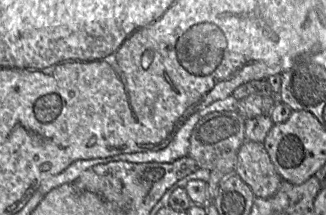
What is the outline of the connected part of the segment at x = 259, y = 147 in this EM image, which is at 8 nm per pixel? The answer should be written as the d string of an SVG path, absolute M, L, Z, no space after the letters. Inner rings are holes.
M246 140L239 149L235 172L257 198L272 197L283 181L263 143L254 141Z

